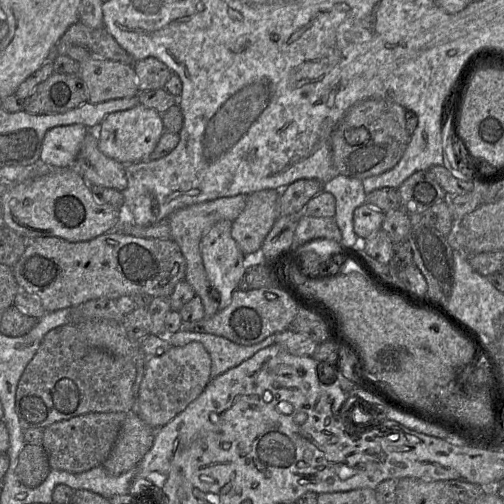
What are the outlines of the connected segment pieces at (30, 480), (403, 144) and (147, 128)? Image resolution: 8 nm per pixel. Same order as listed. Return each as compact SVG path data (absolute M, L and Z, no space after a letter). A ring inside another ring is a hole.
M25 444L18 456L17 478L27 487L35 488L45 481L51 470L42 444Z
M367 98L352 105L330 135L332 162L340 175L363 180L392 169L403 156L410 140L406 129L407 110L400 104L382 98ZM365 128L368 139L360 145L350 145L345 140L345 131Z
M138 104L126 110L108 114L95 131L100 151L113 160L127 165L148 161L165 129L162 114L153 108Z

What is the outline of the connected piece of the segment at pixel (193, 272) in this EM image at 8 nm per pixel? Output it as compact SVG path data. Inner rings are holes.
M239 194L231 197L221 197L215 200L193 204L182 209L176 210L168 218L171 229L171 239L180 247L186 262L185 280L193 288L195 294L202 300L204 307L204 318L210 318L219 309L218 292L211 288L207 274L204 269L201 256L200 244L206 231L219 221L234 221L244 210L247 195Z

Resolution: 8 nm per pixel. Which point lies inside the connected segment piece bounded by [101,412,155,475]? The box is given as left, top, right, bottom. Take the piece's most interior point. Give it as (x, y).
(135, 438)

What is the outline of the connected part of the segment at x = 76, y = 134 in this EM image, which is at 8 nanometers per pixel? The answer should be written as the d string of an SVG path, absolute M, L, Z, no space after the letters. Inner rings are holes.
M82 124L57 126L44 136L40 159L55 169L74 165L89 129Z

